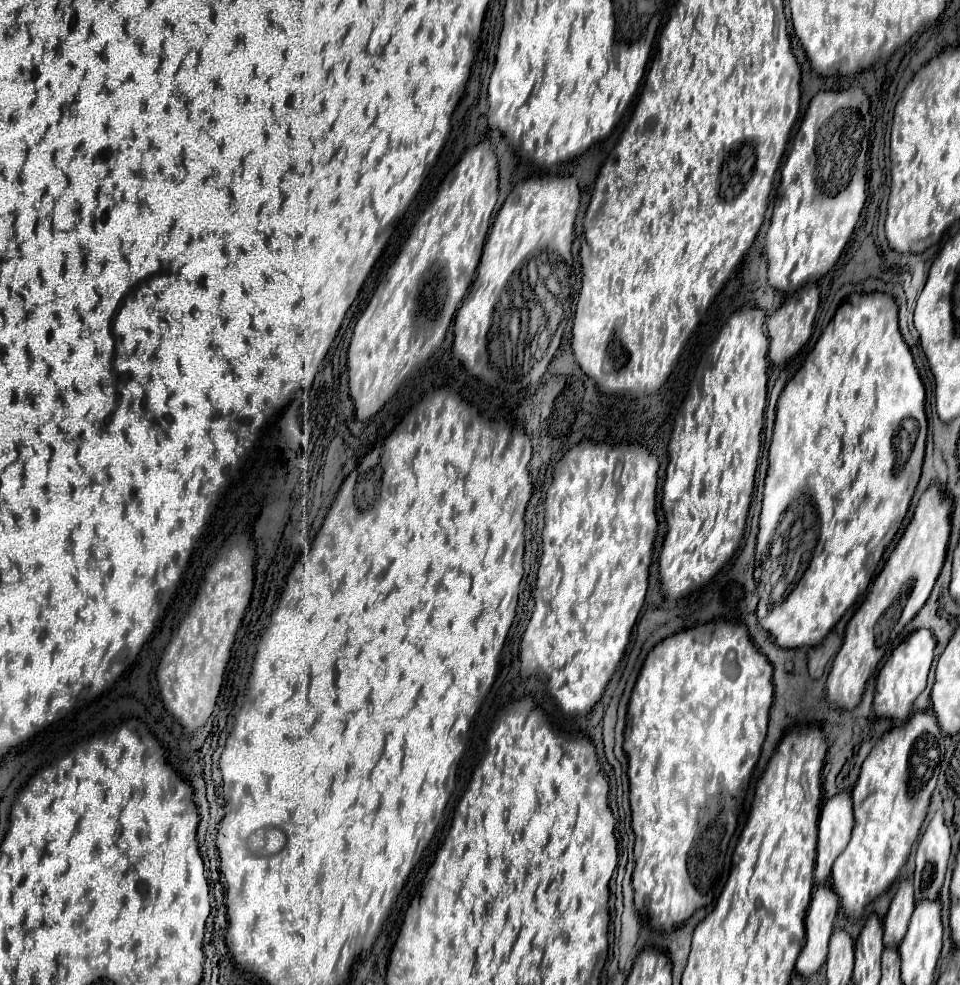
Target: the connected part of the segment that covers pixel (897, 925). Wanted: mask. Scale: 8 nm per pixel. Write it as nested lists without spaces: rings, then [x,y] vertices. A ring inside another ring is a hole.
[[[902,881],[894,899],[892,899],[890,911],[884,919],[884,945],[886,947],[898,947],[900,945],[900,941],[906,935],[914,907],[916,907],[916,903],[914,903],[912,881]]]

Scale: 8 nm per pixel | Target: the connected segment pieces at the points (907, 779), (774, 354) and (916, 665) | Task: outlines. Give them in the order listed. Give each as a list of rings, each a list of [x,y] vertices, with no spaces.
[[[926,711],[926,713],[912,715],[912,719],[906,725],[894,727],[886,735],[882,735],[882,739],[874,745],[874,749],[866,757],[860,777],[858,777],[858,783],[852,789],[852,801],[854,801],[852,839],[832,869],[832,885],[840,897],[840,907],[848,919],[854,921],[854,919],[862,917],[866,905],[870,905],[884,891],[888,891],[890,885],[900,875],[902,867],[906,865],[912,845],[922,829],[924,819],[926,819],[932,791],[936,787],[938,775],[934,771],[942,757],[942,743],[944,743],[942,729],[940,729],[934,713]]]
[[[806,285],[806,289],[802,289],[802,293],[798,293],[798,297],[788,297],[784,301],[784,305],[770,315],[768,319],[768,337],[770,337],[770,361],[774,365],[782,365],[784,361],[788,361],[792,355],[796,355],[810,339],[812,335],[812,325],[816,319],[816,311],[820,305],[820,293],[816,285]]]
[[[928,629],[914,631],[906,641],[902,641],[892,657],[884,663],[876,677],[876,693],[874,693],[874,713],[878,717],[888,717],[888,719],[908,719],[912,713],[912,705],[916,697],[926,689],[926,679],[928,671],[934,659],[934,647],[936,639]]]

